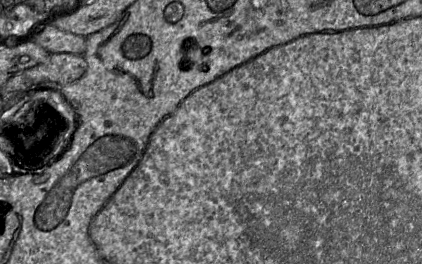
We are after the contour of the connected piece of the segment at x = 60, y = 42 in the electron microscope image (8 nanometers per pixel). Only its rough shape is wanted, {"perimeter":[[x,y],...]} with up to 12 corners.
{"perimeter":[[54,25],[34,42],[53,53],[84,55],[86,37]]}

